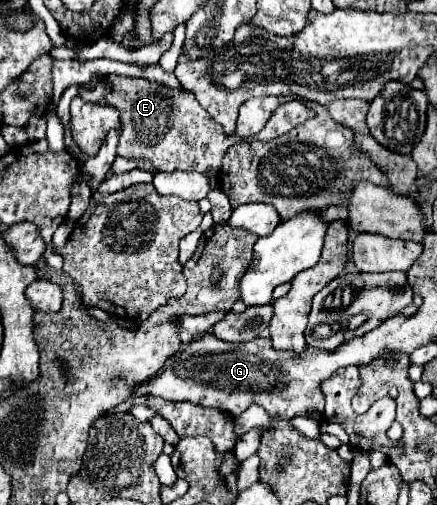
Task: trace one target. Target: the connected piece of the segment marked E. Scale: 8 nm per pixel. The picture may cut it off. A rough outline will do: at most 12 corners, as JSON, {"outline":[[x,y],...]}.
{"outline":[[109,75],[117,155],[155,171],[221,169],[239,143],[195,97]]}

